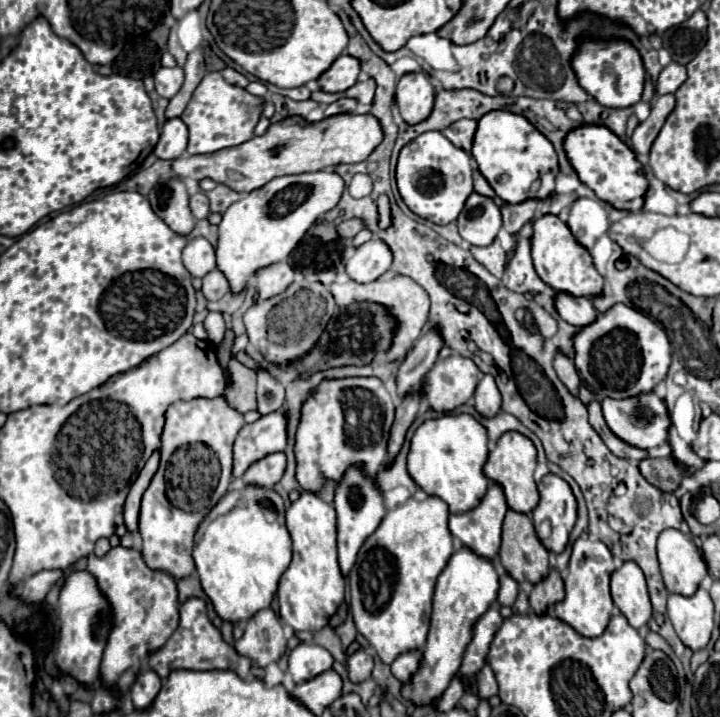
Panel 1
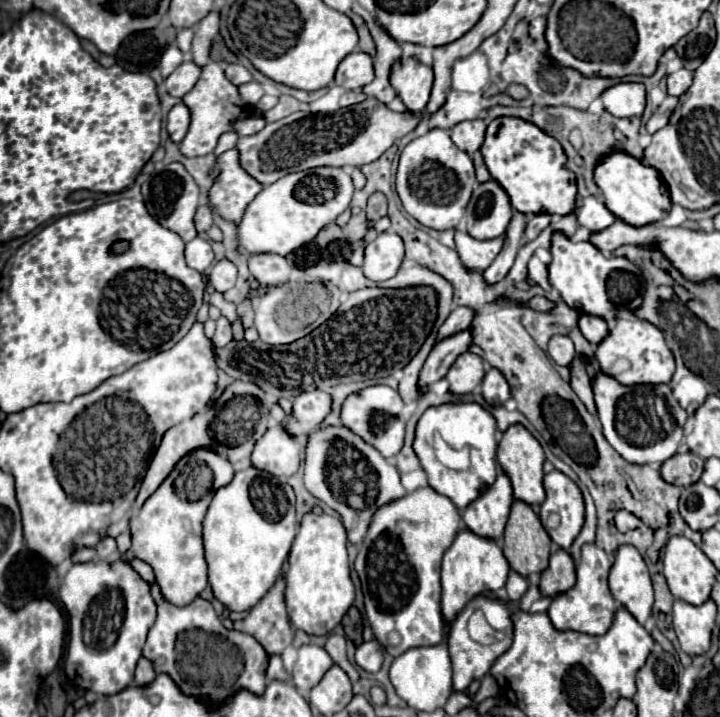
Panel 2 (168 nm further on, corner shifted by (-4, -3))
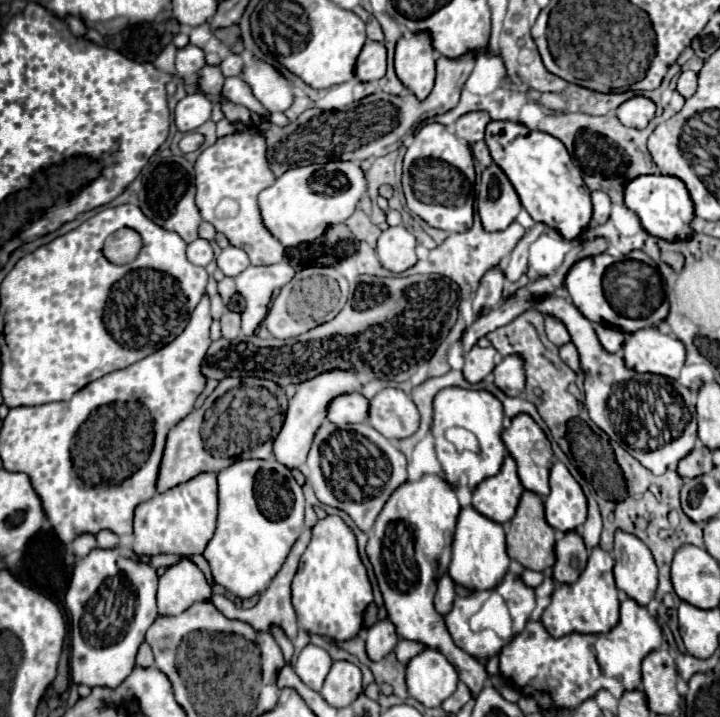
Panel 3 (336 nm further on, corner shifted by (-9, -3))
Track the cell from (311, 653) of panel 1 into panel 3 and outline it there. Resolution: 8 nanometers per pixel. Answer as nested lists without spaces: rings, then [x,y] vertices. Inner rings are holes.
[[[308,644],[298,654],[294,670],[296,670],[296,674],[300,676],[300,680],[306,686],[310,686],[312,690],[320,690],[330,666],[332,666],[332,660],[330,660],[328,652],[318,648],[318,646],[314,646],[314,644]]]

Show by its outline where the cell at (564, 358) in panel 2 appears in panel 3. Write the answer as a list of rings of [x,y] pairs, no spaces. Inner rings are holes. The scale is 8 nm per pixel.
[[[544,316],[544,326],[546,326],[546,336],[550,338],[550,342],[554,342],[556,346],[562,346],[566,342],[570,342],[570,334],[566,330],[566,326],[554,318],[554,316]]]

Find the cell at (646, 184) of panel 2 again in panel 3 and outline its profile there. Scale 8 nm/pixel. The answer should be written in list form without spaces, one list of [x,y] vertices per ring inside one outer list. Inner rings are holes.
[[[638,176],[634,178],[624,192],[624,202],[630,210],[638,214],[642,220],[642,226],[652,234],[662,240],[674,242],[678,238],[690,238],[694,234],[692,230],[692,218],[694,218],[694,202],[690,202],[690,194],[684,186],[682,180],[674,176]]]

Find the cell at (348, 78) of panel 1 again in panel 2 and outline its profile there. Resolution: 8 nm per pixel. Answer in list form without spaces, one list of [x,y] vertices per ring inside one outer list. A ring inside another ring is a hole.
[[[351,52],[337,68],[335,84],[345,90],[359,90],[375,78],[371,56],[365,52]]]

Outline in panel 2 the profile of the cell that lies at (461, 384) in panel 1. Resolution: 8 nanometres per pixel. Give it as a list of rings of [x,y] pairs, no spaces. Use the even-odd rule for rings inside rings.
[[[471,352],[461,354],[461,358],[457,358],[457,362],[453,362],[453,366],[447,372],[447,380],[449,380],[449,392],[451,394],[471,394],[475,386],[479,386],[483,380],[483,360]]]

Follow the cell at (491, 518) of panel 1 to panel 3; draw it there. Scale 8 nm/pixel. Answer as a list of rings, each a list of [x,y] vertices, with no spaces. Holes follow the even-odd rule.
[[[508,454],[496,476],[484,478],[472,490],[472,506],[484,516],[504,524],[508,522],[518,506],[524,486],[516,474],[516,462]]]

